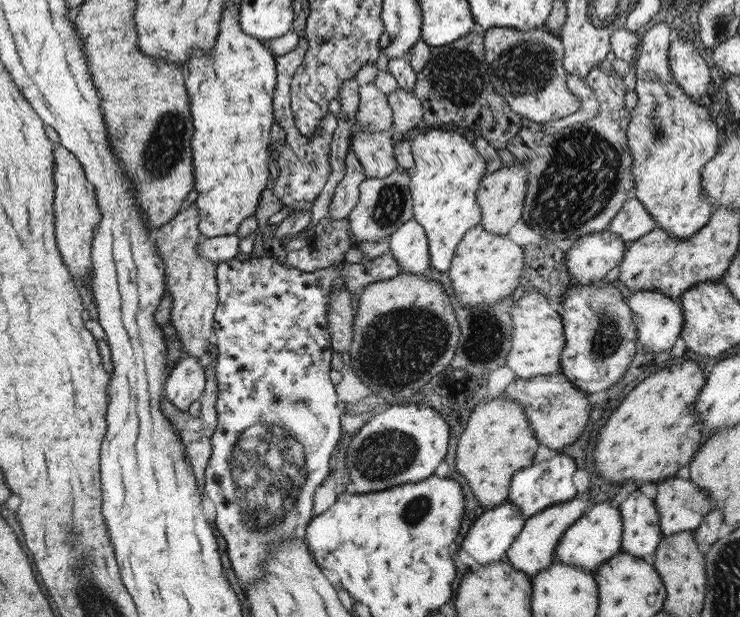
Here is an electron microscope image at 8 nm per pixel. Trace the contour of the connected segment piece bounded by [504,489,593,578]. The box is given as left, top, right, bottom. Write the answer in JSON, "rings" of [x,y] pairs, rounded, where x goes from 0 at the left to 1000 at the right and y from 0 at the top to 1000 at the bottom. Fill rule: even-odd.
{"rings":[[[791,793],[786,801],[780,799],[766,814],[741,820],[731,825],[731,830],[709,840],[711,844],[704,861],[685,888],[681,904],[685,904],[699,924],[712,929],[715,937],[723,934],[730,924],[739,921],[745,912],[750,911],[749,891],[755,874],[762,867],[761,861],[766,861],[766,856],[801,818],[796,804],[799,801]]]}

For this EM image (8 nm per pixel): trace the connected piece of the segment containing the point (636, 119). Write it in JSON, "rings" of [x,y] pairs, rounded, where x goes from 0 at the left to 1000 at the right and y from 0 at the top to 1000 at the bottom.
{"rings":[[[897,23],[862,65],[859,94],[854,100],[858,110],[857,149],[861,164],[855,177],[850,178],[851,193],[845,220],[854,253],[851,280],[857,292],[857,319],[872,335],[888,368],[923,389],[955,361],[965,342],[962,331],[949,316],[947,277],[950,267],[970,245],[972,222],[969,204],[958,188],[955,173],[924,151],[907,122],[901,99],[904,73],[904,31]]]}

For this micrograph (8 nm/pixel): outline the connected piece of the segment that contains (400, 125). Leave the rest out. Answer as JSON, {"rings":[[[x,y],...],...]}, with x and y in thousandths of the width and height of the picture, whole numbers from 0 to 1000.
{"rings":[[[539,139],[534,141],[522,160],[530,182],[530,199],[524,211],[535,230],[553,211],[569,203],[570,172],[557,147],[549,147]]]}

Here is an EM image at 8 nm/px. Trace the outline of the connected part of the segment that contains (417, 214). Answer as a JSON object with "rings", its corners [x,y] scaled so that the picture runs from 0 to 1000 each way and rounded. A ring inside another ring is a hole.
{"rings":[[[572,209],[554,232],[559,259],[551,298],[557,352],[574,374],[582,434],[600,442],[628,376],[649,360],[643,308],[654,284],[655,258],[630,219],[609,209]]]}

